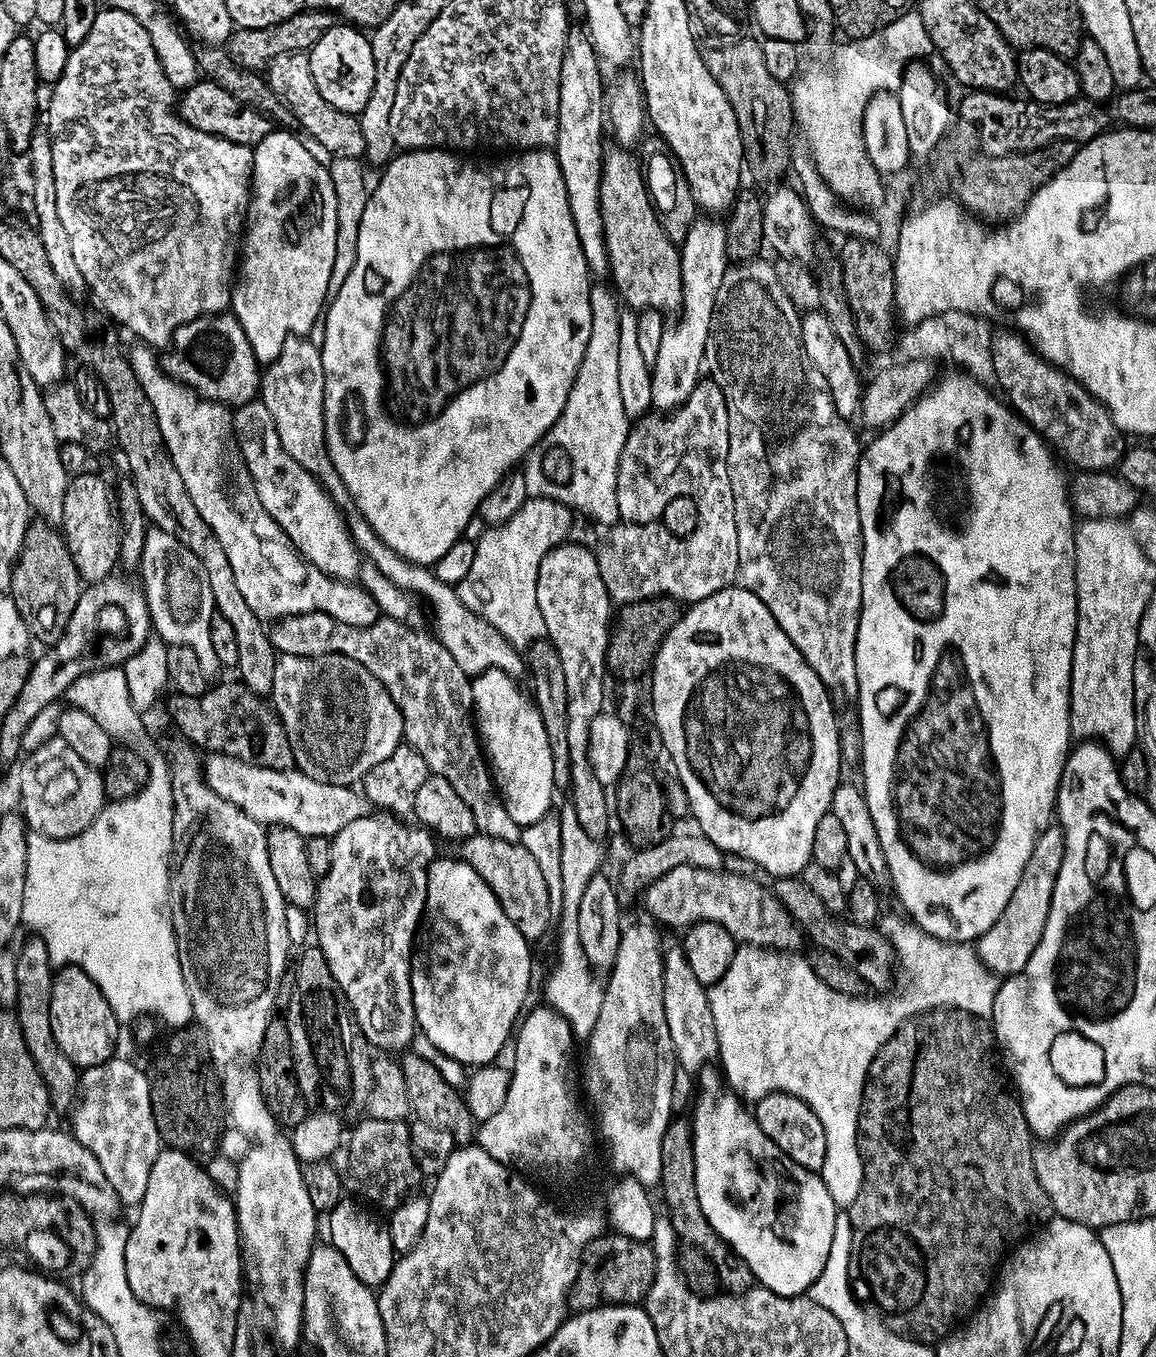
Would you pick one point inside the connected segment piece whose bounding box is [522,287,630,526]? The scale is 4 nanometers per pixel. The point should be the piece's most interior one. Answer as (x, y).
(576, 463)

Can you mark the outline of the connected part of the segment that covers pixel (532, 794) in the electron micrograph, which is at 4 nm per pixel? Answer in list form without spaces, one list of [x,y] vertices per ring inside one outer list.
[[[486,669],[472,680],[472,710],[478,739],[486,753],[500,799],[510,818],[525,826],[538,822],[553,807],[554,762],[550,759],[546,726],[542,726],[536,705],[516,683],[502,670]]]

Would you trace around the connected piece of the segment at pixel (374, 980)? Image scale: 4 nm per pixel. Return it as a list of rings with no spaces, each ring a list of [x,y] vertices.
[[[369,814],[358,818],[354,822],[350,822],[350,826],[346,826],[341,832],[337,832],[331,837],[332,853],[330,854],[330,870],[326,870],[326,874],[319,877],[318,887],[316,890],[316,902],[314,905],[314,940],[322,950],[322,954],[326,954],[326,962],[330,966],[330,974],[334,974],[334,978],[338,982],[338,986],[342,990],[345,1000],[348,1002],[349,1008],[352,1010],[353,1017],[360,1033],[364,1036],[365,1041],[373,1049],[379,1050],[384,1054],[403,1053],[408,1043],[412,1040],[412,1035],[417,1035],[418,1025],[416,1022],[416,1011],[414,1010],[414,1002],[412,1001],[412,962],[414,959],[414,947],[412,948],[412,939],[416,936],[416,927],[421,927],[422,917],[426,912],[426,901],[428,898],[428,865],[434,859],[432,853],[433,833],[425,830],[420,826],[413,826],[411,823],[405,822],[403,819],[397,818],[391,814]]]

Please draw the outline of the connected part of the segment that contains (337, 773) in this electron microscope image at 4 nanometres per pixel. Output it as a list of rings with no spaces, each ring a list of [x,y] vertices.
[[[338,652],[327,654],[306,654],[303,656],[281,655],[274,666],[274,686],[270,703],[276,710],[282,726],[286,730],[286,738],[290,738],[290,750],[294,754],[294,765],[310,778],[327,784],[355,785],[363,781],[366,773],[378,762],[390,758],[394,750],[404,740],[404,723],[398,706],[390,698],[388,691],[376,678],[364,686],[364,690],[340,690],[338,684],[324,684],[322,674],[318,672],[324,662],[334,662],[334,666],[346,666],[346,656]]]

